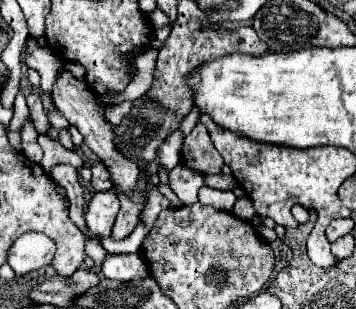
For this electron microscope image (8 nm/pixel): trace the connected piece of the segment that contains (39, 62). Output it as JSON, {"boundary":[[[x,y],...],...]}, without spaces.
{"boundary":[[[29,38],[25,62],[29,68],[41,74],[41,92],[43,96],[49,96],[55,80],[59,78],[59,72],[65,70],[65,62],[59,56],[55,56],[49,48],[39,48],[33,38]]]}

